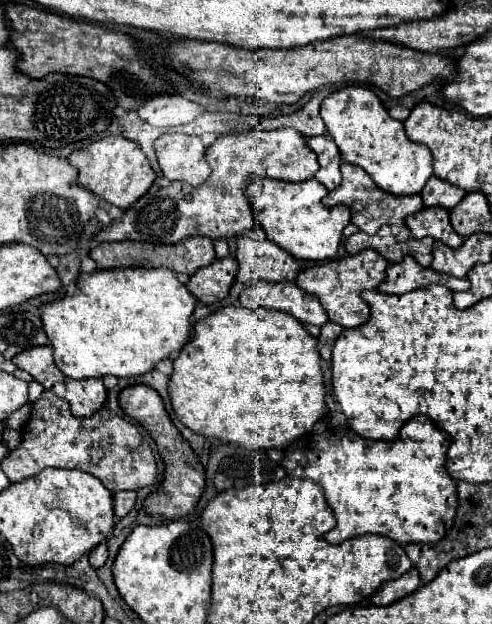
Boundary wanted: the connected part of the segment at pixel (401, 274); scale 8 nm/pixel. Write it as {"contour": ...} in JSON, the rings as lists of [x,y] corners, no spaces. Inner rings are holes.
{"contour":[[[406,256],[402,262],[390,264],[386,268],[386,280],[378,284],[378,290],[386,294],[400,294],[400,292],[424,288],[428,284],[432,284],[432,270],[418,266],[414,258]]]}

